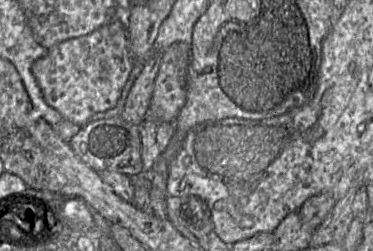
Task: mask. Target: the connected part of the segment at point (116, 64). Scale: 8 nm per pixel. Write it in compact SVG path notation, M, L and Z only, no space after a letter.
M116 18L116 19L112 19L105 25L101 26L99 29L94 30L93 32L85 36L68 39L58 43L57 45L49 49L44 57L41 57L34 62L32 66L32 73L42 92L43 98L46 101L46 103L50 105L52 108L54 108L55 110L57 110L65 120L68 120L80 126L84 126L90 122L94 114L107 111L117 105L118 100L120 99L122 93L122 89L129 78L134 63L135 63L135 59L130 51L127 28L120 19Z

